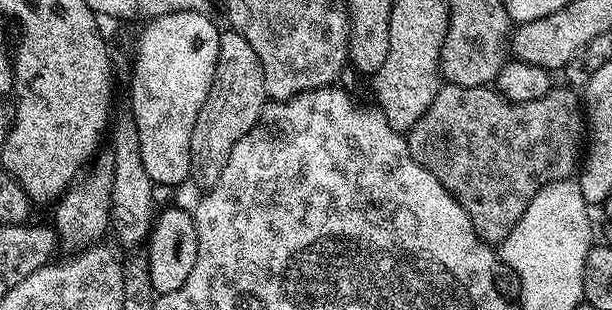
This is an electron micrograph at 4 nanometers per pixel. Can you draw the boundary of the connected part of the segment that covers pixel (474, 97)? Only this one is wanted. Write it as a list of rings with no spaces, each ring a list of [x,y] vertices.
[[[446,83],[439,89],[436,99],[432,99],[432,103],[428,106],[428,111],[424,111],[424,115],[420,115],[420,119],[416,119],[416,123],[410,128],[408,144],[412,159],[416,159],[416,163],[420,163],[420,167],[432,171],[432,175],[436,175],[436,179],[440,179],[442,186],[456,198],[460,203],[460,207],[464,207],[464,211],[468,211],[468,219],[472,219],[472,227],[476,227],[476,235],[480,235],[480,239],[491,247],[501,246],[502,241],[508,239],[508,235],[512,235],[512,227],[516,227],[516,223],[520,223],[520,215],[524,215],[524,211],[528,211],[528,203],[532,203],[534,196],[545,185],[567,180],[575,172],[576,166],[579,164],[580,154],[584,149],[584,105],[580,100],[579,94],[573,88],[565,88],[551,88],[548,95],[544,95],[532,103],[516,103],[515,101],[510,101],[509,98],[505,97],[503,93],[499,93],[497,88],[494,87],[485,85],[480,87],[460,87],[459,85]]]

